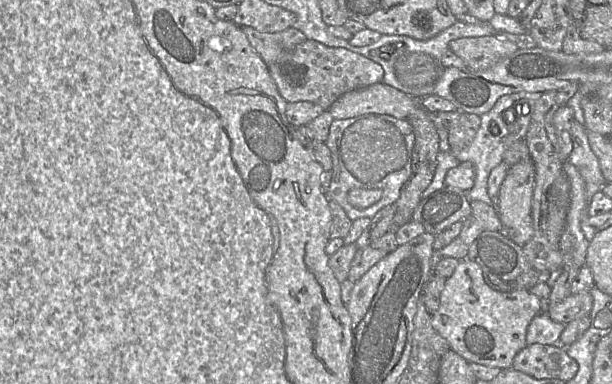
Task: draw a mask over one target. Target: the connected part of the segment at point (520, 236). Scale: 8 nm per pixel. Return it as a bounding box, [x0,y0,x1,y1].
[496,160,535,247]

